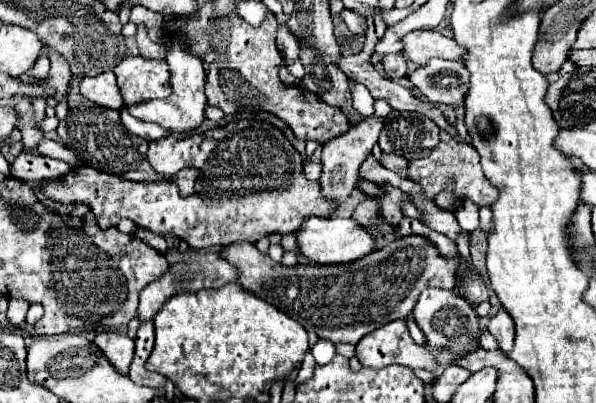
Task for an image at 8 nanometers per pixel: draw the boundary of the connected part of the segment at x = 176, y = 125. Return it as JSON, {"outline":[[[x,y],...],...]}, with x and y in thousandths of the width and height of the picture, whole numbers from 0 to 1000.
{"outline":[[[282,99],[282,129],[279,154],[289,159],[289,233],[275,248],[245,248],[221,263],[211,263],[211,273],[242,303],[268,308],[272,318],[282,318],[285,328],[309,328],[326,323],[342,303],[342,268],[346,268],[346,238],[342,238],[342,208],[346,208],[346,174],[336,139],[329,139],[319,124],[319,109],[305,99]]]}

